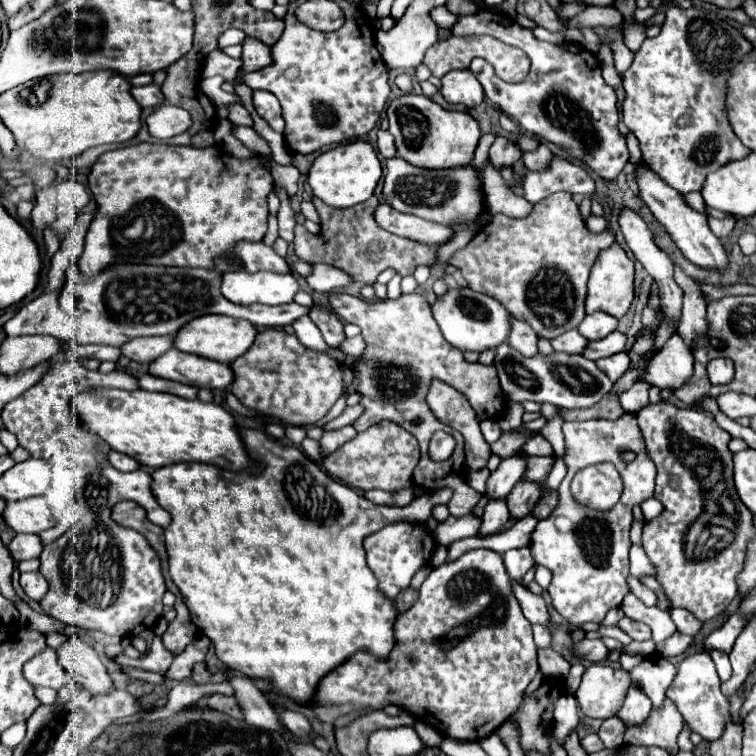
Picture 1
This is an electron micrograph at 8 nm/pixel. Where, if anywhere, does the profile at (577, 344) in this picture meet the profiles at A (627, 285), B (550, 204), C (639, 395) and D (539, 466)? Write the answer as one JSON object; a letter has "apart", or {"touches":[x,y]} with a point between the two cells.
{"A":"apart","B":{"touches":[563,333]},"C":"apart","D":"apart"}

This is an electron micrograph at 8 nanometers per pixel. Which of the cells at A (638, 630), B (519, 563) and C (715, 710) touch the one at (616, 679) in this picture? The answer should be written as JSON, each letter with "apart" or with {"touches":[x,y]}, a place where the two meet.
{"A":"apart","B":"apart","C":"apart"}

